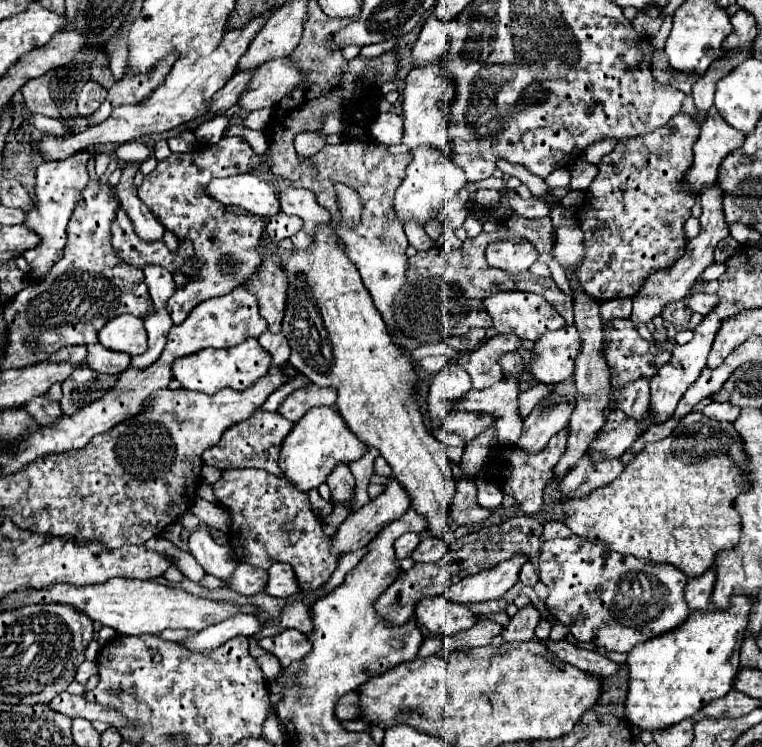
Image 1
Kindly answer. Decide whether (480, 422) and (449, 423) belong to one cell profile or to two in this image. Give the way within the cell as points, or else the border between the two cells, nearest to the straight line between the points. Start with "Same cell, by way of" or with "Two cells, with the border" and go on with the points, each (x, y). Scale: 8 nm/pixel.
Same cell, by way of (465, 424)

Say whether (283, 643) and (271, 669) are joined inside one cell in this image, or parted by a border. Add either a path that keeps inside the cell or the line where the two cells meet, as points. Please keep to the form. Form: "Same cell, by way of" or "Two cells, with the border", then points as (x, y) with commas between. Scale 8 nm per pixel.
Two cells, with the border (260, 646), (264, 650), (267, 650), (268, 652), (274, 654), (276, 658), (278, 658), (279, 663), (282, 663), (284, 671)

